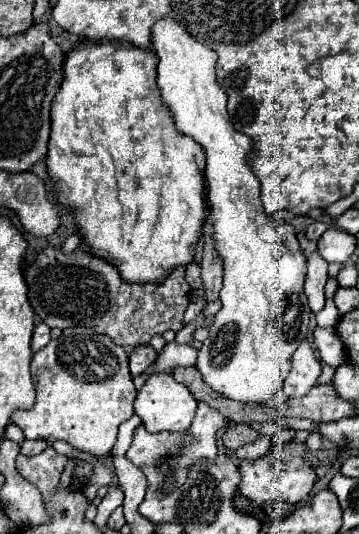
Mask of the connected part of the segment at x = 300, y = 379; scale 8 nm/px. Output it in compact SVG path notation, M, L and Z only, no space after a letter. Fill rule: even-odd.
M304 340L292 356L292 372L284 382L286 396L288 398L306 396L308 390L312 390L318 384L320 374L322 374L320 358L318 354L314 354L314 348L310 346L310 342Z

